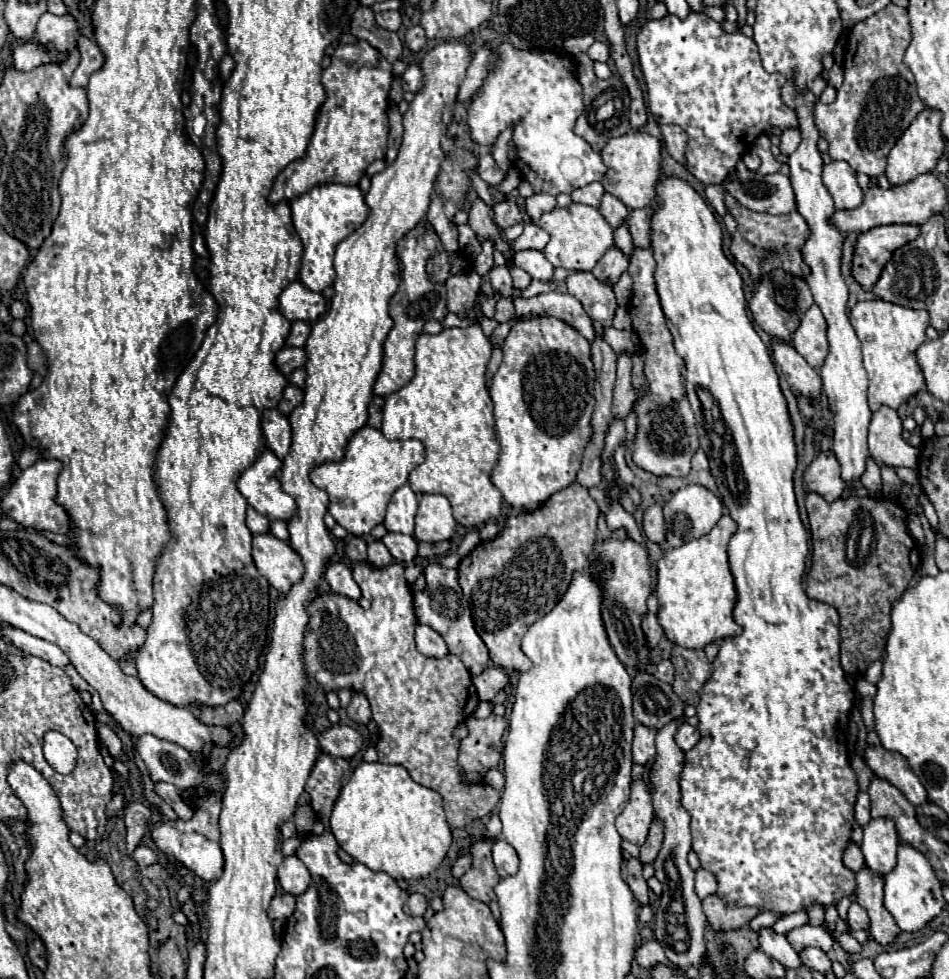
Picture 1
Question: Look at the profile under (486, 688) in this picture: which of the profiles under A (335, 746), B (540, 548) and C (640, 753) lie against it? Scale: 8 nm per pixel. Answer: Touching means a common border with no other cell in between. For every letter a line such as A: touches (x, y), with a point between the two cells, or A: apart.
A: apart
B: touches (500, 667)
C: apart

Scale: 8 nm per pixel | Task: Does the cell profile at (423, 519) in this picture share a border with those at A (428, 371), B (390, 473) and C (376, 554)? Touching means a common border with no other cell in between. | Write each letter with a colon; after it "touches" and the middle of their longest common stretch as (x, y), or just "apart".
A: touches (448, 502)
B: apart
C: apart

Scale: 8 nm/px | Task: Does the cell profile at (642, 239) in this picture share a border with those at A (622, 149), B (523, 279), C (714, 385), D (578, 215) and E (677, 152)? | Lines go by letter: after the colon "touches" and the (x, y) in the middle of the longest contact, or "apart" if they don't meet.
A: touches (640, 207)
B: apart
C: touches (649, 227)
D: apart
E: apart

